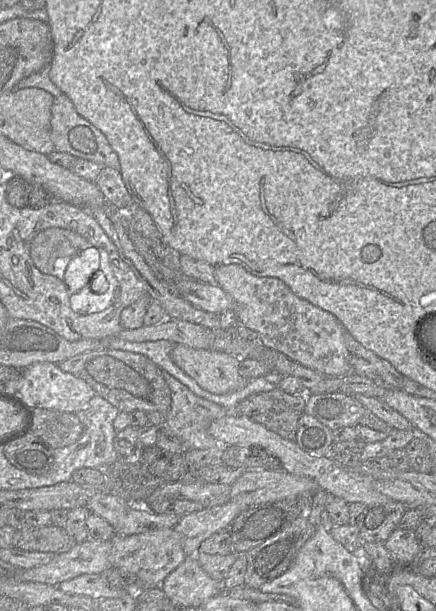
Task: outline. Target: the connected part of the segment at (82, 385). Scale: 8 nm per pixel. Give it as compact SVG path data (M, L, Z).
M51 362L35 363L26 368L18 394L32 408L45 408L69 413L76 413L83 409L96 395L87 382L61 370L57 364Z

